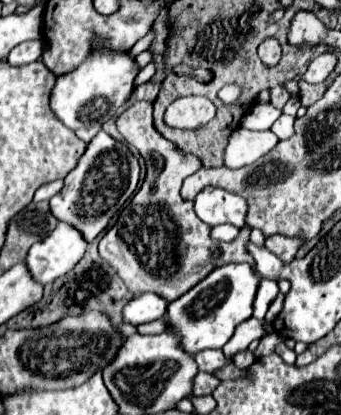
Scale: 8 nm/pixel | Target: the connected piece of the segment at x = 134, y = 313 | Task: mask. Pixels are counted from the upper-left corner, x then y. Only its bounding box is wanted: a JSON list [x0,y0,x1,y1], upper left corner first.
[124,293,166,325]

